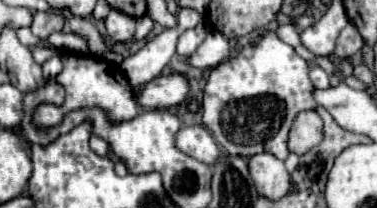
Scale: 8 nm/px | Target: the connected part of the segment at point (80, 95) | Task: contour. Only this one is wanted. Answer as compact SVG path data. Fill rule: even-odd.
M69 51L61 53L61 61L63 61L63 71L59 73L59 85L65 87L65 93L67 93L65 103L63 103L63 107L51 107L51 105L37 107L35 123L39 123L39 127L53 127L61 121L61 117L65 113L75 111L75 109L85 109L85 107L103 109L111 123L131 121L137 115L139 105L137 105L135 91L129 85L127 77L119 65L115 65L103 57L77 55L77 53L69 53Z

